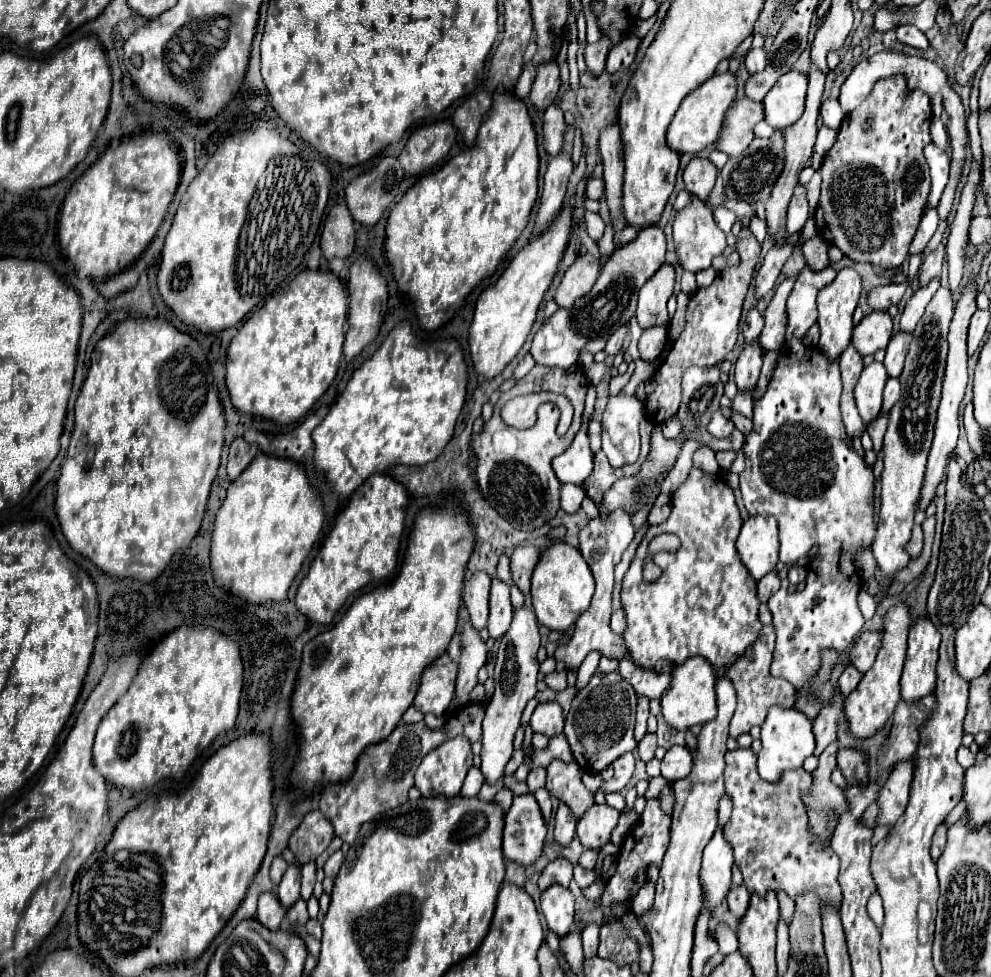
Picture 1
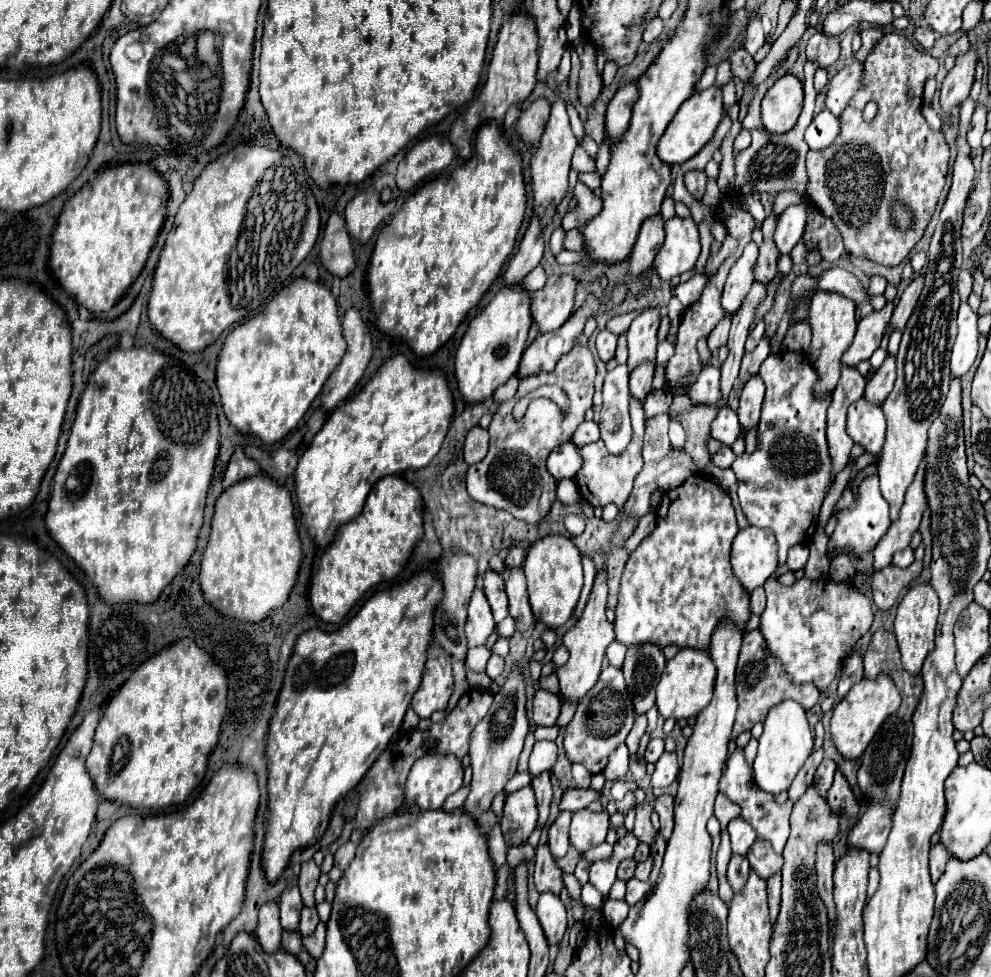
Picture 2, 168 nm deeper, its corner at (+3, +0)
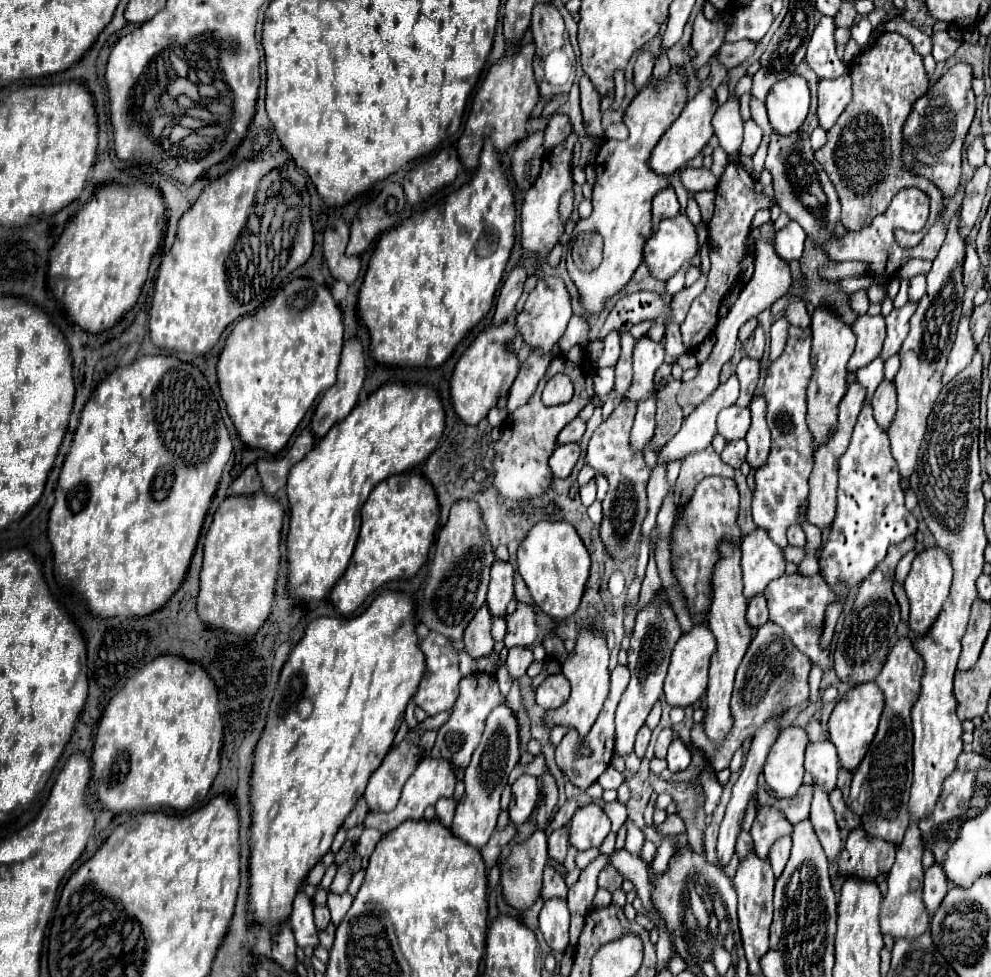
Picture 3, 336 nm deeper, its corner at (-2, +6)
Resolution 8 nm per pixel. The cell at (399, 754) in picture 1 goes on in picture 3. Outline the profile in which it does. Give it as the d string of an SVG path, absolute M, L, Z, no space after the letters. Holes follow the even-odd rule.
M473 673L469 677L463 677L461 679L461 695L453 707L449 721L437 731L437 743L435 743L431 755L435 759L447 759L453 767L465 769L471 761L475 747L481 741L481 733L485 729L487 715L501 703L505 703L505 697L501 695L497 677L493 673Z

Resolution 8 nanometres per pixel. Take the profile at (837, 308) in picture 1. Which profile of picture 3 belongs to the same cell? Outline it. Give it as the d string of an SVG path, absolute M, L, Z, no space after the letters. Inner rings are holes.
M817 309L811 317L813 329L813 347L811 347L811 379L807 385L807 425L813 435L813 447L819 449L829 441L837 425L837 407L847 391L847 361L855 349L855 335L833 311Z

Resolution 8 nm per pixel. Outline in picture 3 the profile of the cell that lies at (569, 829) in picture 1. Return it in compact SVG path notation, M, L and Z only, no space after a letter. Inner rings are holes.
M561 827L549 835L549 857L557 863L565 861L569 849L569 827Z

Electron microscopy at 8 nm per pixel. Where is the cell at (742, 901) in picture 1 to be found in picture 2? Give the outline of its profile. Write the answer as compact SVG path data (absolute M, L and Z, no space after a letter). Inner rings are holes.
M734 855L730 859L730 863L728 863L728 883L730 883L730 887L732 887L734 893L742 891L742 887L746 885L748 873L750 873L748 859L740 857L740 855Z

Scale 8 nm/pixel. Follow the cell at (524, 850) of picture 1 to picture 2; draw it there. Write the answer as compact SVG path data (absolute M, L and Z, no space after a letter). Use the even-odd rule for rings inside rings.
M522 787L506 797L504 813L500 819L504 839L510 847L526 843L538 823L538 809L532 787Z

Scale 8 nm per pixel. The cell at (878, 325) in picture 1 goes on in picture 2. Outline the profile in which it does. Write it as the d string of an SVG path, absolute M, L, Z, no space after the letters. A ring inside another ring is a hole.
M886 303L886 307L882 311L872 311L858 323L856 337L842 355L844 365L856 367L862 359L870 359L870 355L880 347L882 335L890 323L894 308L894 303Z

